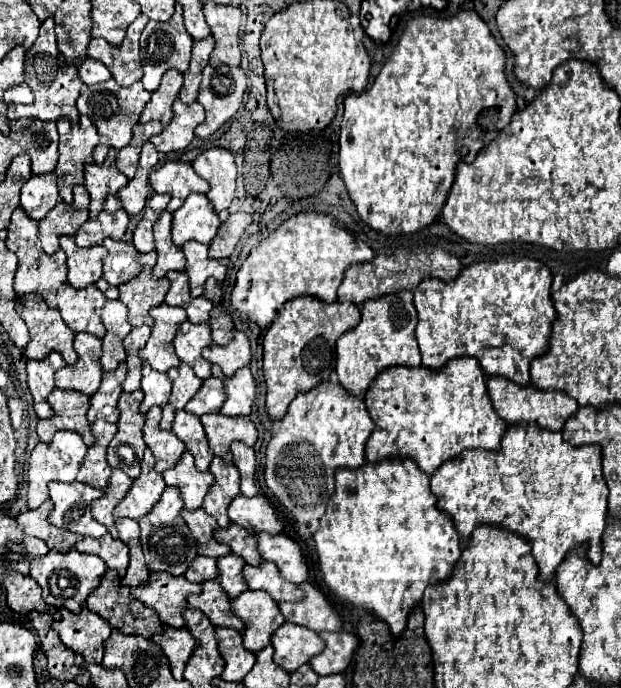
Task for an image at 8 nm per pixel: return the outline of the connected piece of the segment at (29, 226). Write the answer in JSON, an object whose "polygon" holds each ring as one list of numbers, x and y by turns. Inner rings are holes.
{"polygon":[[20,207,12,213,6,245,18,257,18,271,16,271,16,277,14,277,14,291,16,291,16,295,24,297,28,293,38,293,38,295,42,295,49,307,58,308,58,291,60,291,60,285,66,283,66,273,68,273,64,251,58,251,54,255,46,255,42,251,42,247,40,247,38,223,32,221,24,213,24,209,20,209]]}

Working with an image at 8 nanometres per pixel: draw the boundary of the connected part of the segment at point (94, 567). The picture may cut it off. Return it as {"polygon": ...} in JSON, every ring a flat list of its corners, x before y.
{"polygon":[[72,549,68,553,50,551,48,555,32,561,30,577,42,587,42,597,48,605,66,607,72,613,80,613,86,597,98,587,106,569,108,569,106,563,102,559,98,559,96,555,84,555,84,553,78,553,76,549]]}

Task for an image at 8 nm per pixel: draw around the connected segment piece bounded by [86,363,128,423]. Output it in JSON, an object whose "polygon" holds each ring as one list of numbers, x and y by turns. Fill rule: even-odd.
{"polygon":[[120,363,116,371,104,373,100,389,90,399,90,409,86,413,86,419,94,423,96,419,104,419,108,423,118,423,118,409,116,403,122,395,122,383,126,379,126,363]]}

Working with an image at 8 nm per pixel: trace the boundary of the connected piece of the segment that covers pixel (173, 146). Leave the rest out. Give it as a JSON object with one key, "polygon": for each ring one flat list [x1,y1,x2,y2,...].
{"polygon":[[176,99,174,119,164,127,160,135,154,135,150,143,158,149,158,153,180,151,192,143,194,129,202,119,204,119,204,107,200,103,186,105,180,99]]}

